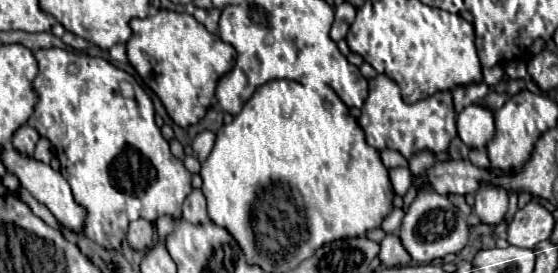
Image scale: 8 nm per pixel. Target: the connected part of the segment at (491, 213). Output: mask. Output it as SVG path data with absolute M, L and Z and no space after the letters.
M479 187L475 193L475 213L485 225L499 225L507 213L509 195L503 187Z

